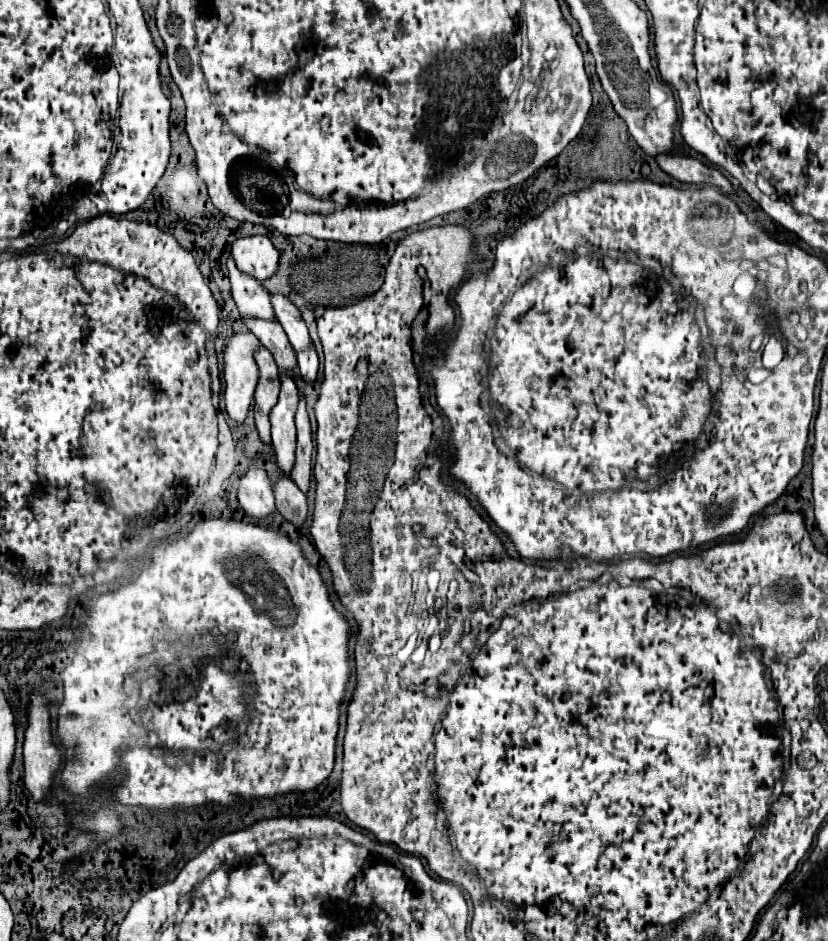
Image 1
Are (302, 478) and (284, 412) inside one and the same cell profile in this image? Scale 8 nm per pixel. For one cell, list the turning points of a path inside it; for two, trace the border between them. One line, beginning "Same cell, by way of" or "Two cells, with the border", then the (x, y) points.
Two cells, with the border (291, 478), (292, 469), (295, 465), (295, 452), (297, 447), (297, 429), (295, 426), (295, 416), (299, 405), (299, 398), (301, 397)

